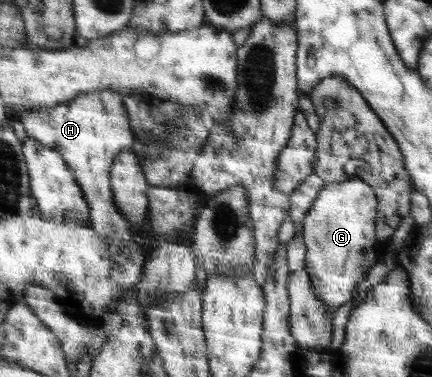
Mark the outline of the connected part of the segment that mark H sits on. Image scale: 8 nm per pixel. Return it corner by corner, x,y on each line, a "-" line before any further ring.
113,90
82,92
73,100
56,104
34,113
21,113
17,116
24,124
27,137
57,149
61,157
76,174
77,182
85,192
90,209
90,228
102,236
118,236
132,240
129,225
119,213
113,201
112,161
116,161
118,151
132,146
134,133
130,131
129,112
125,108
124,97

